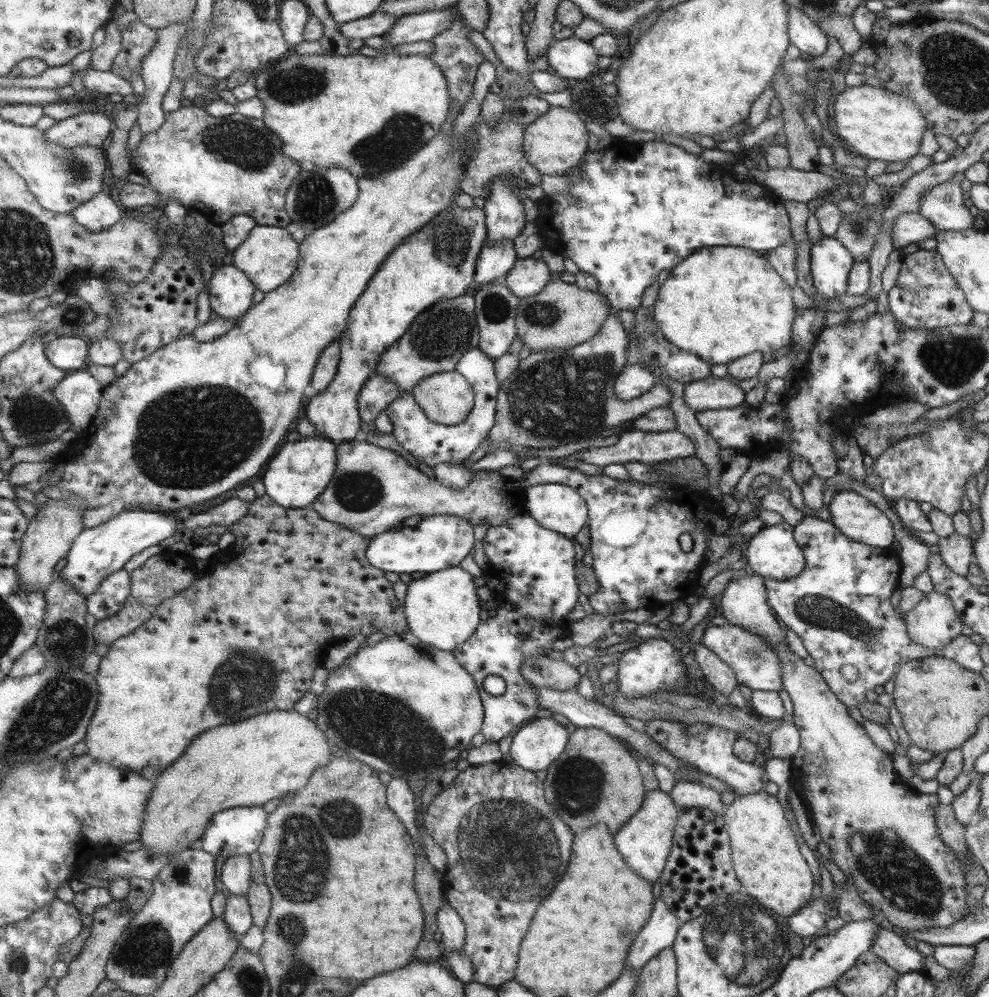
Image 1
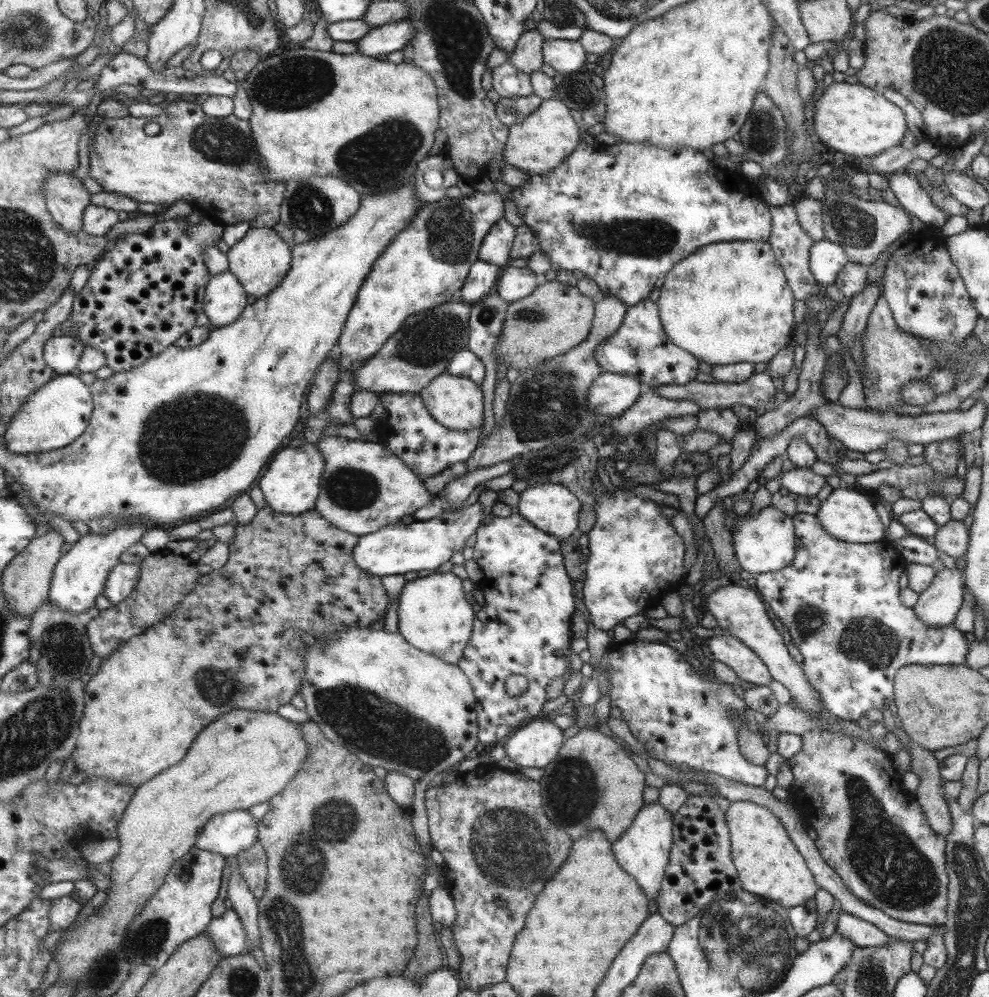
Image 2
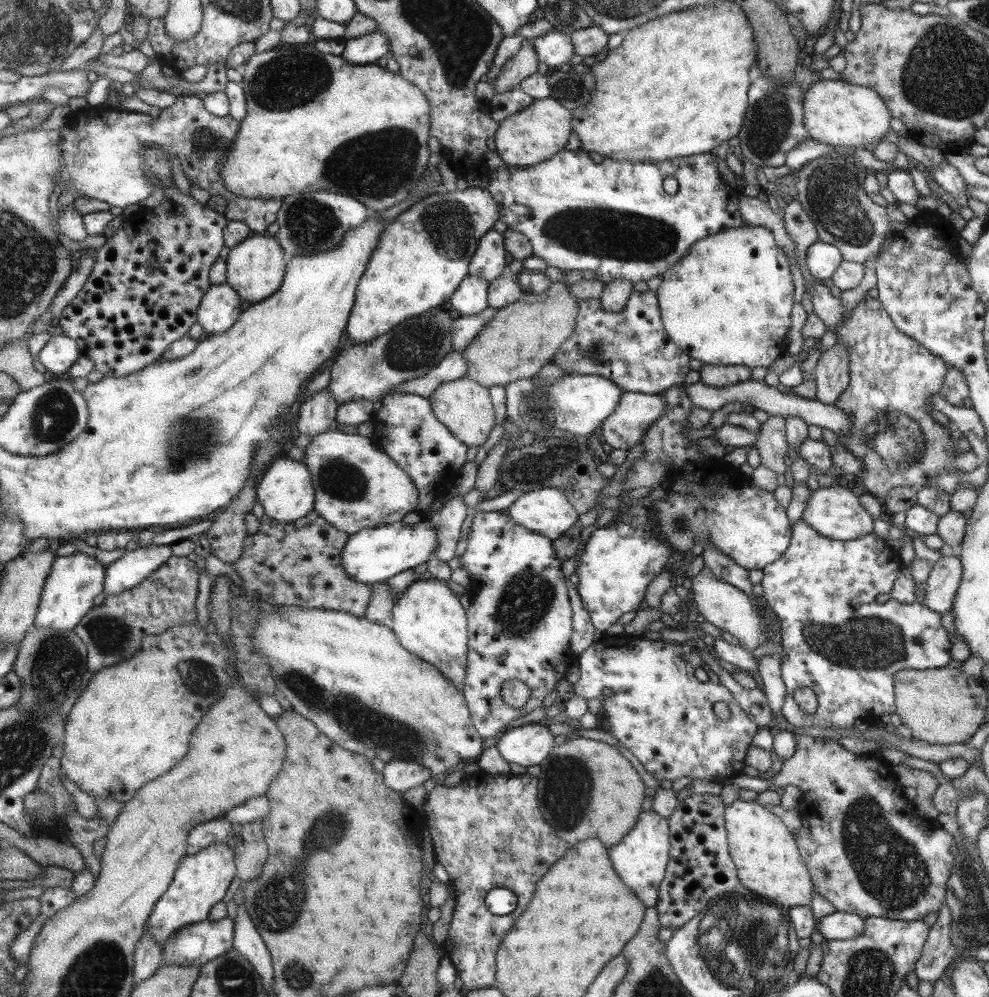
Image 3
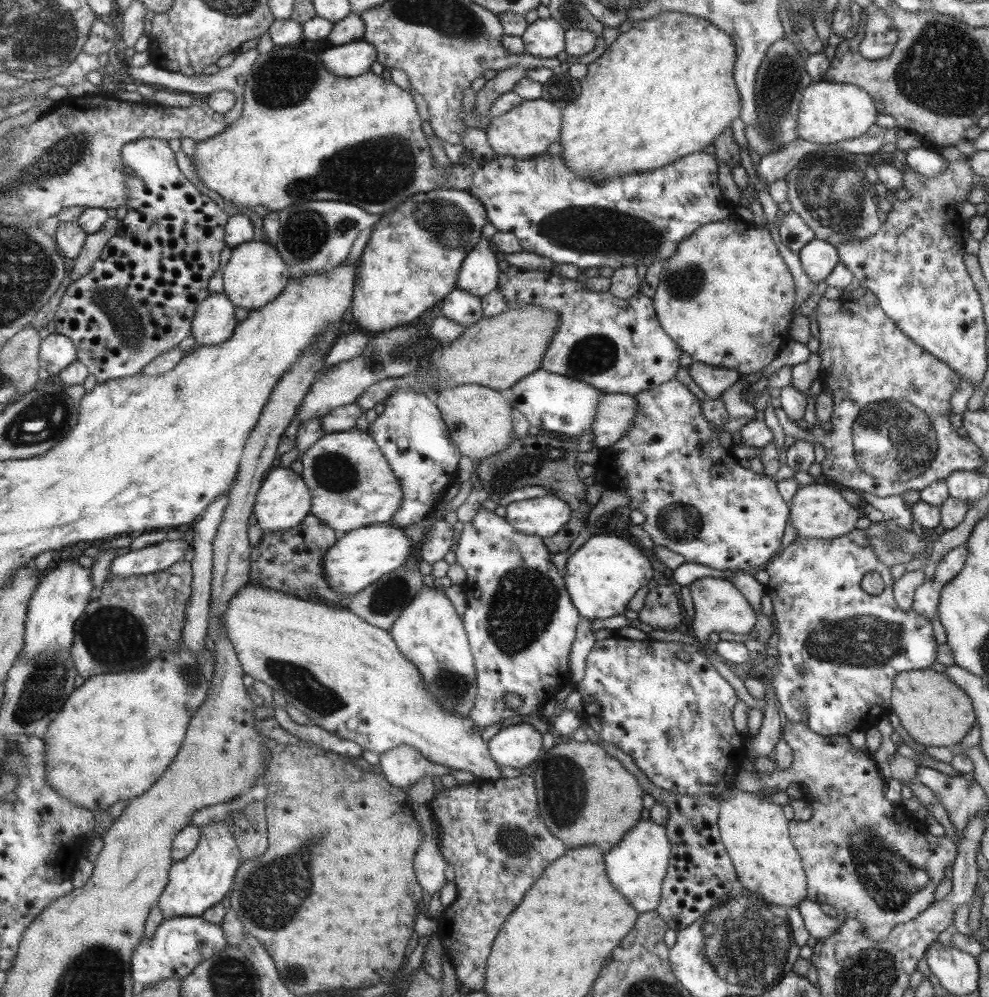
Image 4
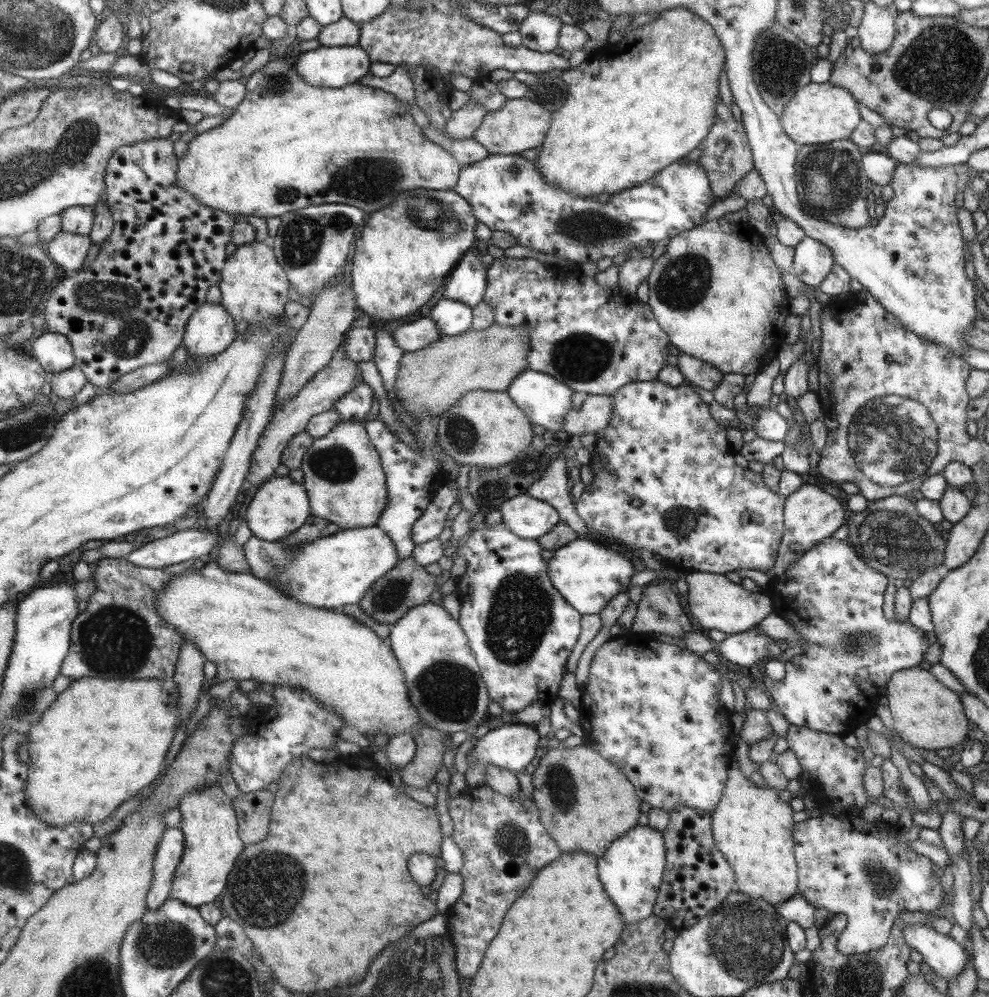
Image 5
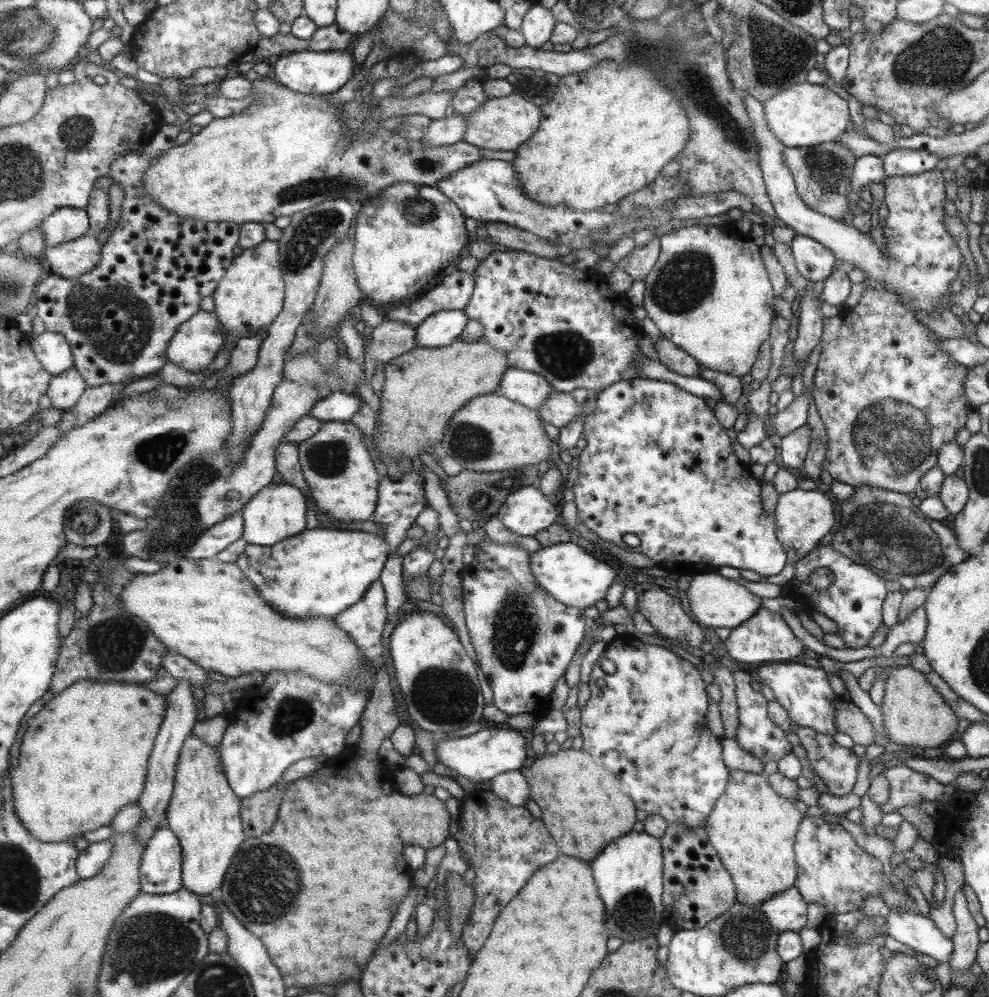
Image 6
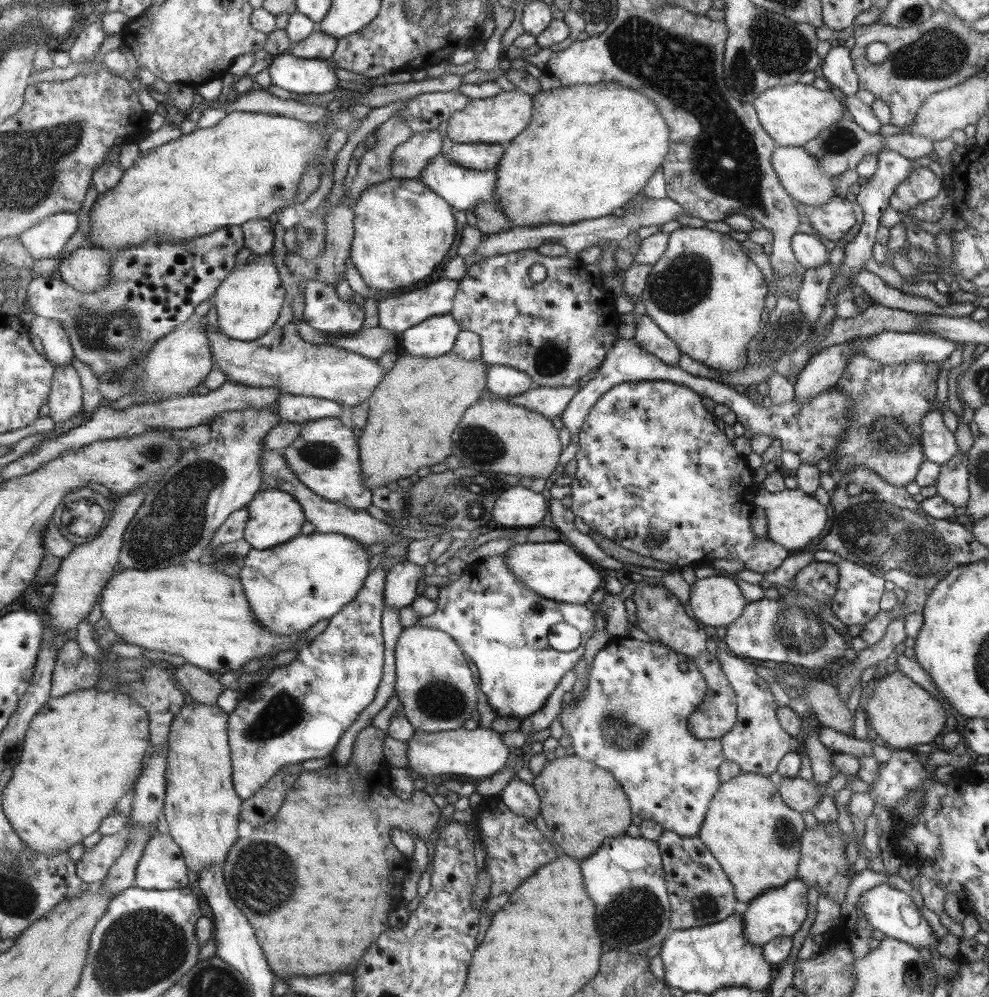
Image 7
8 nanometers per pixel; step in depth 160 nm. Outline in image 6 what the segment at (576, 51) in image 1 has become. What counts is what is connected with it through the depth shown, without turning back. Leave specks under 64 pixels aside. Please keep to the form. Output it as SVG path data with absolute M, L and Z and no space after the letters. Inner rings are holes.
M531 5L531 8L524 14L518 30L523 35L525 45L539 49L550 39L555 23L556 20L553 20L551 12L545 10L543 5Z

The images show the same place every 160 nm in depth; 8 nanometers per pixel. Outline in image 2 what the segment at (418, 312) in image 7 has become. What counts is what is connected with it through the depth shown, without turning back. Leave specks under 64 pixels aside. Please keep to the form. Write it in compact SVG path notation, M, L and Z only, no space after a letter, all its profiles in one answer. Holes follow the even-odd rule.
M505 218L499 219L482 240L478 248L478 259L503 268L512 247L514 228L515 226L508 224Z

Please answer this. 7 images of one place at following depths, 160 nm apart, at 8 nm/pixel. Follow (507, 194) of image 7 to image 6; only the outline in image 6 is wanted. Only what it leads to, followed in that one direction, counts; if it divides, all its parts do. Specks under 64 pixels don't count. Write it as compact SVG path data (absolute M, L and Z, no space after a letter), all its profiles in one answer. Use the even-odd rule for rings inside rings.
M609 59L600 60L589 71L559 77L556 83L555 94L551 96L549 102L543 104L541 112L542 118L537 128L538 130L526 143L523 143L521 147L513 151L515 156L510 163L514 167L516 182L522 188L522 193L529 200L534 200L539 205L545 205L545 207L561 205L567 207L567 209L580 212L600 211L603 210L603 206L606 204L617 205L627 195L634 194L635 191L641 190L641 188L654 182L654 179L660 174L661 167L671 161L673 157L677 156L686 147L690 132L687 114L683 112L683 108L679 108L679 104L673 100L673 95L667 92L667 88L663 88L659 84L657 74L649 69L648 62L646 64L632 64L632 62L617 64Z

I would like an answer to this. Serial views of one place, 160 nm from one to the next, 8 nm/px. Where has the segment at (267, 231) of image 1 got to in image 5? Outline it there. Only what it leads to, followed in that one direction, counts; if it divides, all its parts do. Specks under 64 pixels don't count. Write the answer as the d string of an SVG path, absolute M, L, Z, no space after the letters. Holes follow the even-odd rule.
M257 239L237 247L229 256L218 285L222 290L222 305L242 328L283 316L291 288L286 269L279 264L272 243Z

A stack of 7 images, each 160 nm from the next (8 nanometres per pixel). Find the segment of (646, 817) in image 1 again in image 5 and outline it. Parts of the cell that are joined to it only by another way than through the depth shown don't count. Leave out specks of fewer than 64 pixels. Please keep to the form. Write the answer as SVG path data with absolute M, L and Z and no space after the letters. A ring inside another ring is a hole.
M647 825L636 826L626 834L609 844L599 858L599 880L603 880L607 896L615 900L615 908L619 908L625 926L629 926L653 914L665 870L666 847L662 833L649 829Z

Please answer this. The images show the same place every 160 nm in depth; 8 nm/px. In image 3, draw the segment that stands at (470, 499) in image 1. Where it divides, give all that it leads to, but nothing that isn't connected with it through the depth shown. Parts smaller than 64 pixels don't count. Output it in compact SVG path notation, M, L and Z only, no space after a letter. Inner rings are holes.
M334 429L322 432L305 447L302 461L310 472L314 487L313 510L349 535L401 521L407 512L413 512L418 503L413 481L372 438Z

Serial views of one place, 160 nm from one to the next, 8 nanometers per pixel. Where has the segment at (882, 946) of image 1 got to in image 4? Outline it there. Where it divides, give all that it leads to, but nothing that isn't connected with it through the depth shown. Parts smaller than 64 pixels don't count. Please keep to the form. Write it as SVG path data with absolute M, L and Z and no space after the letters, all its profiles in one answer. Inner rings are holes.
M802 900L795 907L801 915L807 932L817 940L831 936L840 925L839 918L825 915L815 901Z

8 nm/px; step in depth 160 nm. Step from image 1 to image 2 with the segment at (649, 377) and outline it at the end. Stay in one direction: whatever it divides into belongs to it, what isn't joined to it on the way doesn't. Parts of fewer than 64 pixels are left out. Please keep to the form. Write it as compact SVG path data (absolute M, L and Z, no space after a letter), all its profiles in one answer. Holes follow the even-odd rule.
M601 371L586 390L586 409L597 416L620 415L644 389L635 376Z

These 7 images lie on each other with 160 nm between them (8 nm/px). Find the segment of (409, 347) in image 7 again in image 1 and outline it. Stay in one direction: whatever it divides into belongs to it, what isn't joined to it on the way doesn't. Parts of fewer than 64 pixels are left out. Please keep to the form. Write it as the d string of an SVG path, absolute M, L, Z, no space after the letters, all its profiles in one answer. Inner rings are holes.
M506 238L498 242L487 240L474 266L472 290L481 285L501 281L506 276L506 272L514 266L515 259L517 257L511 240Z

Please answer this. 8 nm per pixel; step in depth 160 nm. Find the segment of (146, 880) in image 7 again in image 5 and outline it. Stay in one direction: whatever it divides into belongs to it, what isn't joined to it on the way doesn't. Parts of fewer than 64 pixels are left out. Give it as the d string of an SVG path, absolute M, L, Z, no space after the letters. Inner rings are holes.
M180 827L168 828L155 855L154 879L147 897L148 908L158 909L172 895L173 881L184 852L185 833Z

